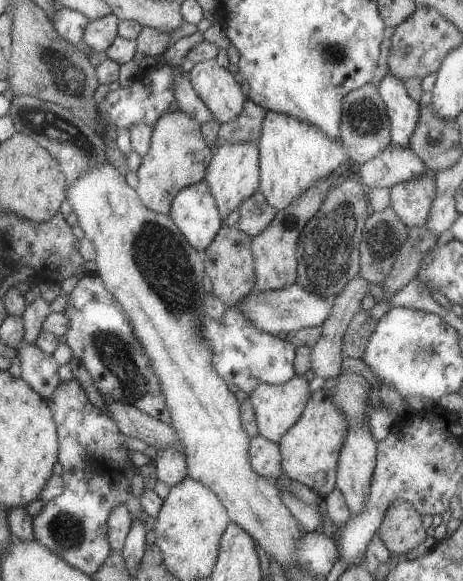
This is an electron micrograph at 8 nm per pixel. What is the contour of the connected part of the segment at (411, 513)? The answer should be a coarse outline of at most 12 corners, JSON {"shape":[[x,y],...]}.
{"shape":[[405,500],[385,511],[377,533],[393,556],[425,539],[422,516]]}

